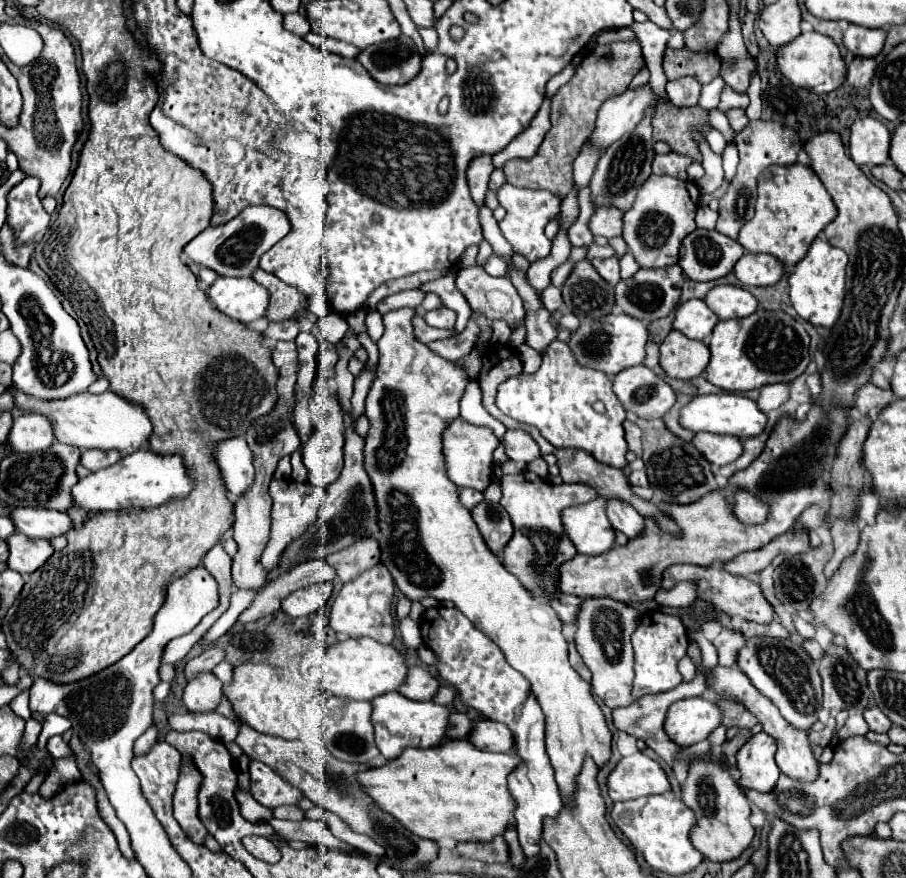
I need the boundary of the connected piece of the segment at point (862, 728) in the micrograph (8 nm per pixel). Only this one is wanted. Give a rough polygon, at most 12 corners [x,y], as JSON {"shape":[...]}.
{"shape":[[851,713],[835,735],[845,741],[869,731],[861,713]]}

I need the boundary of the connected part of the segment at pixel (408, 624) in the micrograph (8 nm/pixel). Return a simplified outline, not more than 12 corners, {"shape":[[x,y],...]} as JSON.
{"shape":[[409,619],[399,621],[403,643],[417,649],[423,643],[419,623]]}

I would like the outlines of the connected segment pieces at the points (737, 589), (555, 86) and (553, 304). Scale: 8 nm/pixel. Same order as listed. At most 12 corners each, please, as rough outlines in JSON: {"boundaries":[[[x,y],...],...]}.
{"boundaries":[[[675,565],[661,587],[697,585],[727,615],[771,623],[773,607],[749,577],[721,567]],[[567,65],[547,83],[547,97],[555,93],[573,77],[575,67]],[[557,287],[541,291],[543,303],[549,311],[563,305],[561,291]]]}

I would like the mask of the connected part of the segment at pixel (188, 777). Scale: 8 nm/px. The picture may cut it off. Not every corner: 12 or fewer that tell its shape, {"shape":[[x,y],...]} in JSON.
{"shape":[[183,757],[175,819],[195,843],[207,829],[197,817],[201,773],[191,757]]}

